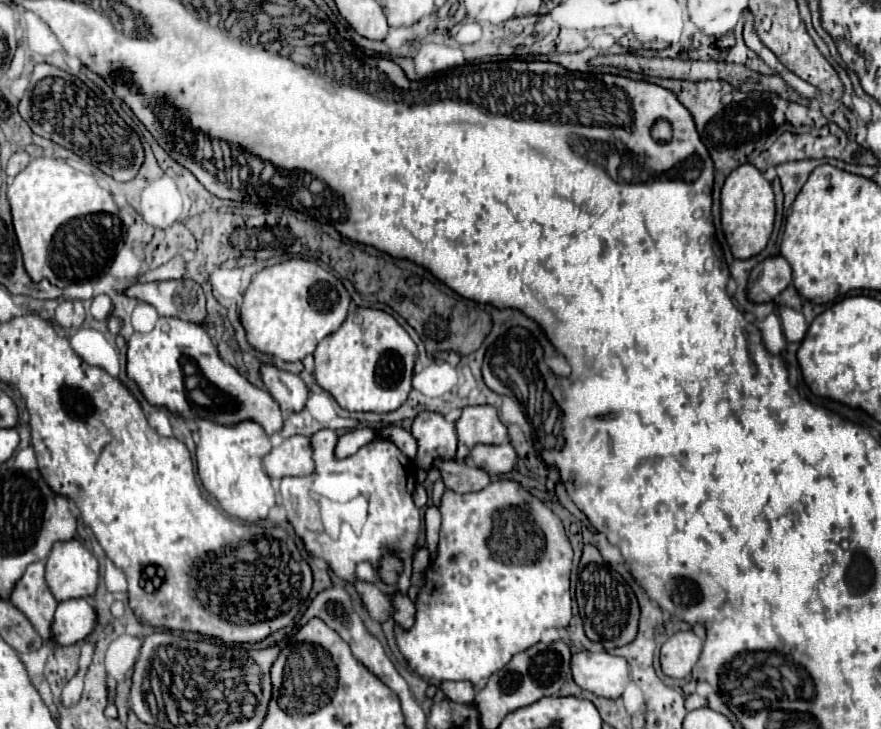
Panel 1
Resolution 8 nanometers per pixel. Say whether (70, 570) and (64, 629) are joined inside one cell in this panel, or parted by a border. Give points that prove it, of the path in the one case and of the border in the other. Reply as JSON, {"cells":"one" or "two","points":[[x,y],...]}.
{"cells":"two","points":[[58,603],[64,602],[65,600],[77,598],[89,599]]}

